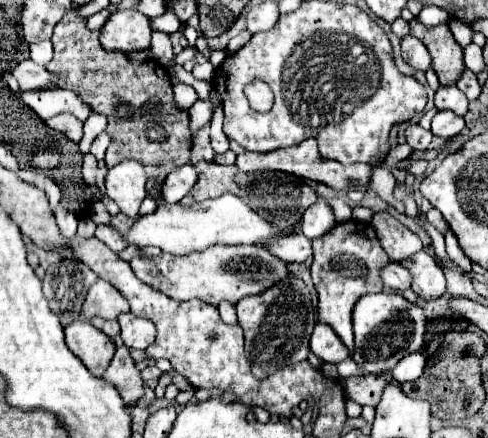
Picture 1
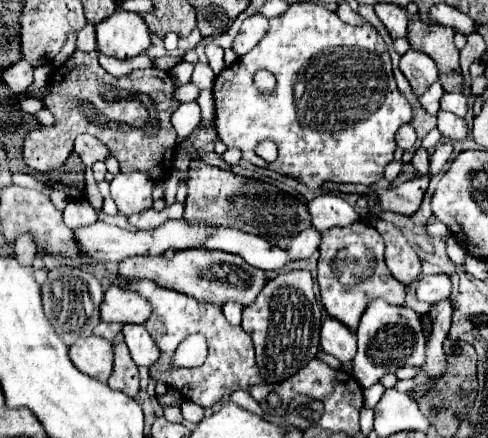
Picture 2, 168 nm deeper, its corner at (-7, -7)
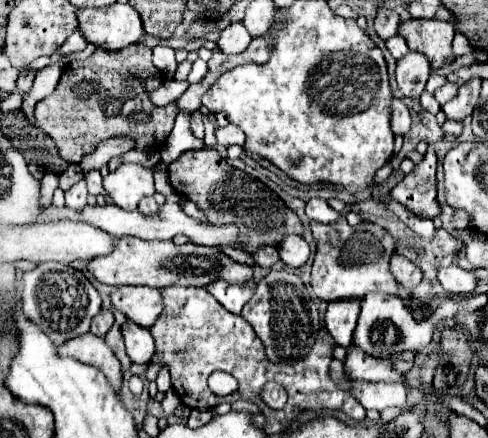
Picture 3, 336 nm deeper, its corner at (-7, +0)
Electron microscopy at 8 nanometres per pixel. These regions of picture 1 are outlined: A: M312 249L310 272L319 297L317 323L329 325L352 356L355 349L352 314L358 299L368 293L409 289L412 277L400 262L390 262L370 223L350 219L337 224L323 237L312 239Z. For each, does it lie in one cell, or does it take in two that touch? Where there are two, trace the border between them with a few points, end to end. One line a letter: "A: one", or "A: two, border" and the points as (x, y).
A: two, border (390, 262), (379, 271), (385, 290)

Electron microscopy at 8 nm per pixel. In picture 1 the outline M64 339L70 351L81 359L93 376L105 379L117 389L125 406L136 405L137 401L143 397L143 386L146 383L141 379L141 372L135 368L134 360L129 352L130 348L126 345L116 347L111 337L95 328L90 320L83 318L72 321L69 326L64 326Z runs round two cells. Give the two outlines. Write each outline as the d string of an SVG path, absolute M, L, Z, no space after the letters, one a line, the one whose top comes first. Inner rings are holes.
M78 318L64 326L64 339L72 351L93 376L103 378L112 361L116 346L113 339L95 328L90 320Z
M126 345L116 347L114 357L102 378L117 389L125 406L128 407L136 405L143 397L143 386L146 384L141 379L141 372L135 368L129 350Z

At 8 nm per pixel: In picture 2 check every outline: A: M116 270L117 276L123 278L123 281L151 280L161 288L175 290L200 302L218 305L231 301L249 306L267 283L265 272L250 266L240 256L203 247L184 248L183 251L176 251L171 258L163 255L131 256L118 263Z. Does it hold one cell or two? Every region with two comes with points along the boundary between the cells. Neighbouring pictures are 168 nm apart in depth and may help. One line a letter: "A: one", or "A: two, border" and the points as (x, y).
A: one

